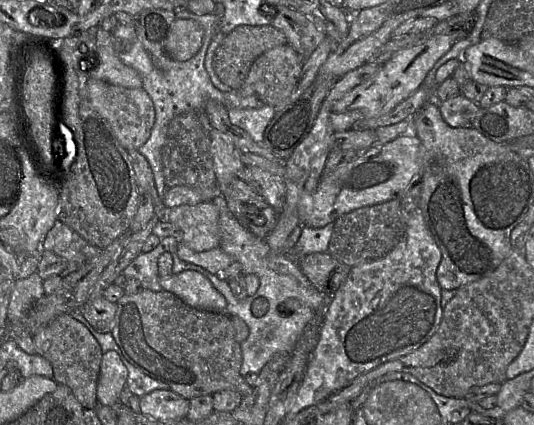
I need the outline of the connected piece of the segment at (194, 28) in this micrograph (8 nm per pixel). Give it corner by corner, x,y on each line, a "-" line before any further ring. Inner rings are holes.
176,19
165,38
165,50
175,61
187,61
200,50
204,37
203,27
193,19

